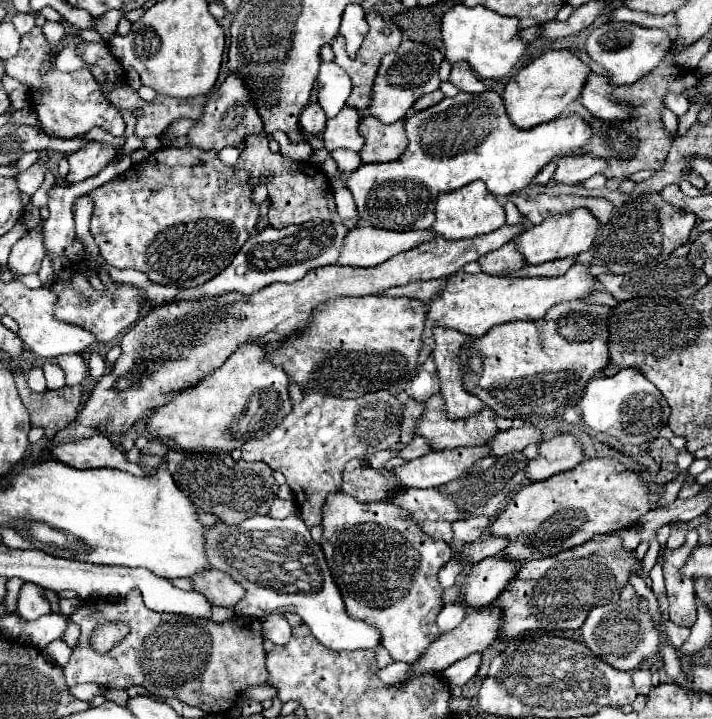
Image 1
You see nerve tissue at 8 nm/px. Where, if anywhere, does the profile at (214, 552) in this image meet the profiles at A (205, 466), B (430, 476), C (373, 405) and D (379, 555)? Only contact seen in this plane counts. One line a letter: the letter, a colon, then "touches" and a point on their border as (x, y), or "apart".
A: touches (243, 520)
B: apart
C: touches (301, 517)
D: touches (342, 597)

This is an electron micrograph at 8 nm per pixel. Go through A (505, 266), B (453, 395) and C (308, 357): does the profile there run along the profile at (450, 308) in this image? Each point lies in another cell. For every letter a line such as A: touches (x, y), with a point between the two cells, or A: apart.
A: touches (494, 275)
B: touches (454, 329)
C: touches (426, 311)

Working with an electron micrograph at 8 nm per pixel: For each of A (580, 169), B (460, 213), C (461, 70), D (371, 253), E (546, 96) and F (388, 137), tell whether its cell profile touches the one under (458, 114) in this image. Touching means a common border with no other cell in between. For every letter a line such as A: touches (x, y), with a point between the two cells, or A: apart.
A: touches (568, 155)
B: touches (459, 188)
C: touches (472, 93)
D: touches (394, 230)
E: touches (530, 127)
F: touches (400, 155)

